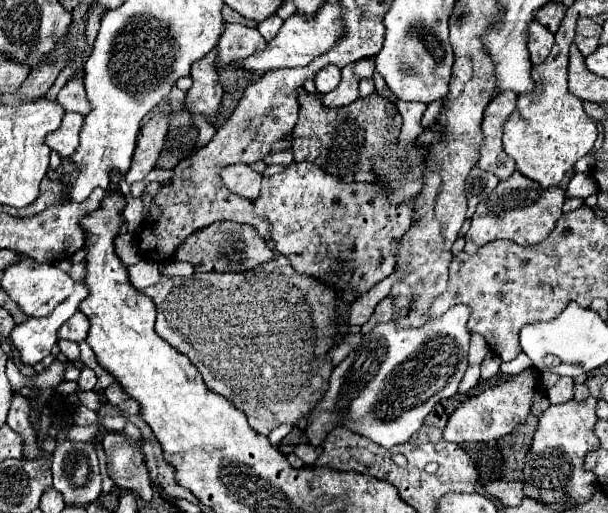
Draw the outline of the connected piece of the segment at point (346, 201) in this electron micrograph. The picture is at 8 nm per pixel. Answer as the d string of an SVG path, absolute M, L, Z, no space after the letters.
M293 161L285 171L263 177L261 195L253 205L259 217L269 219L275 249L291 261L297 273L311 275L325 285L337 283L337 287L353 287L359 293L367 293L395 271L401 237L413 223L411 205L401 203L401 207L393 207L393 203L385 203L385 195L377 195L373 183L343 183L315 163Z

